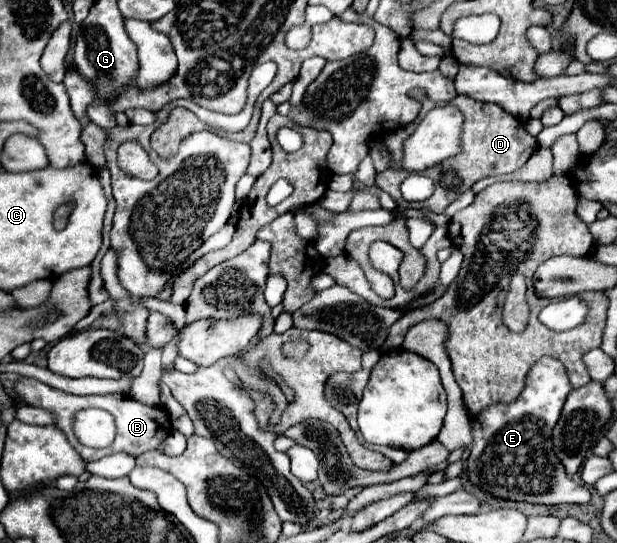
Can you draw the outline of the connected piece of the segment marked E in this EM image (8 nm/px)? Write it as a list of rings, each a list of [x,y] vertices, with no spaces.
[[[542,357],[528,375],[528,385],[520,393],[520,397],[506,405],[494,405],[486,409],[482,415],[472,417],[472,435],[474,443],[470,449],[468,457],[468,479],[488,491],[494,497],[500,499],[512,499],[512,501],[526,501],[526,503],[542,503],[542,505],[560,505],[560,503],[588,503],[590,501],[590,491],[584,485],[574,483],[566,471],[562,469],[562,463],[554,457],[552,451],[552,441],[550,441],[550,431],[554,429],[564,399],[572,391],[566,367],[554,359],[554,357]]]

